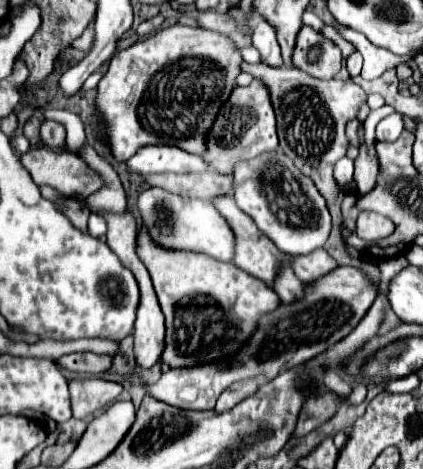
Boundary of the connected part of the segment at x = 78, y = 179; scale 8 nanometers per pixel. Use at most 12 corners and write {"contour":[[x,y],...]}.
{"contour":[[75,153],[19,157],[37,185],[85,199],[99,175]]}

